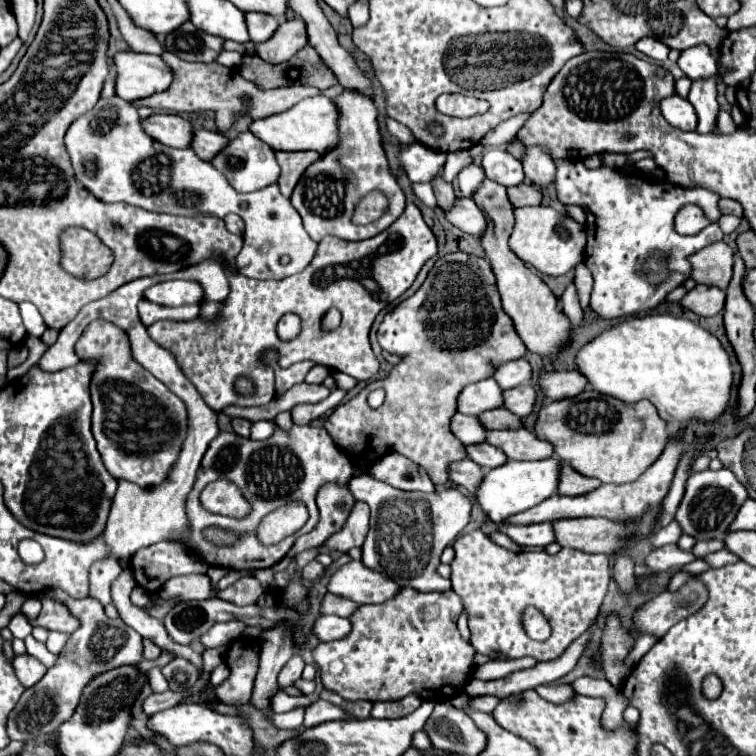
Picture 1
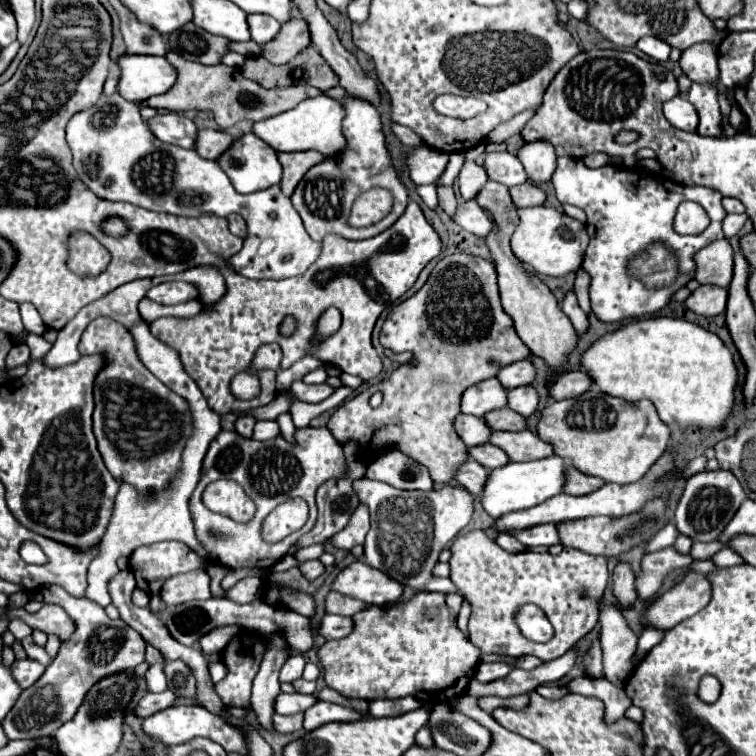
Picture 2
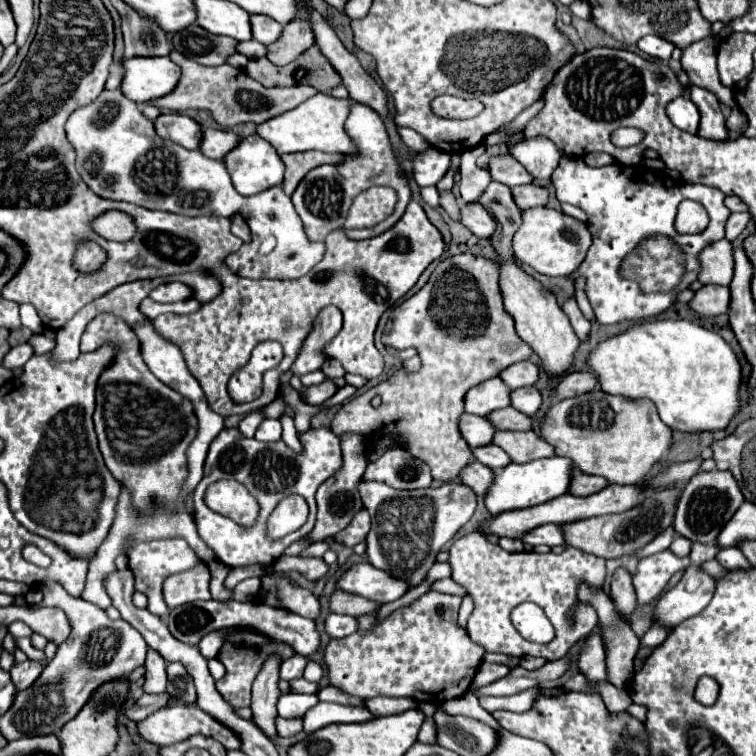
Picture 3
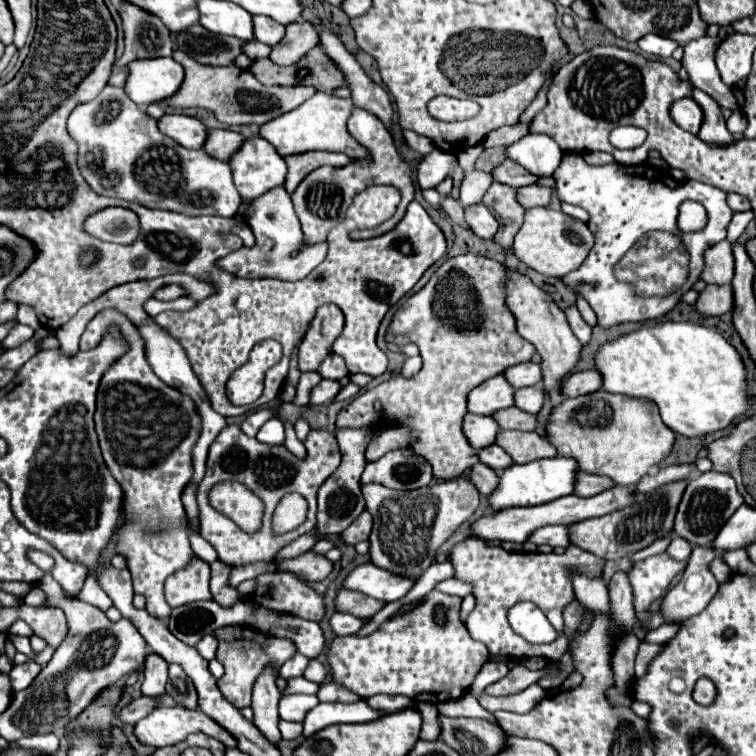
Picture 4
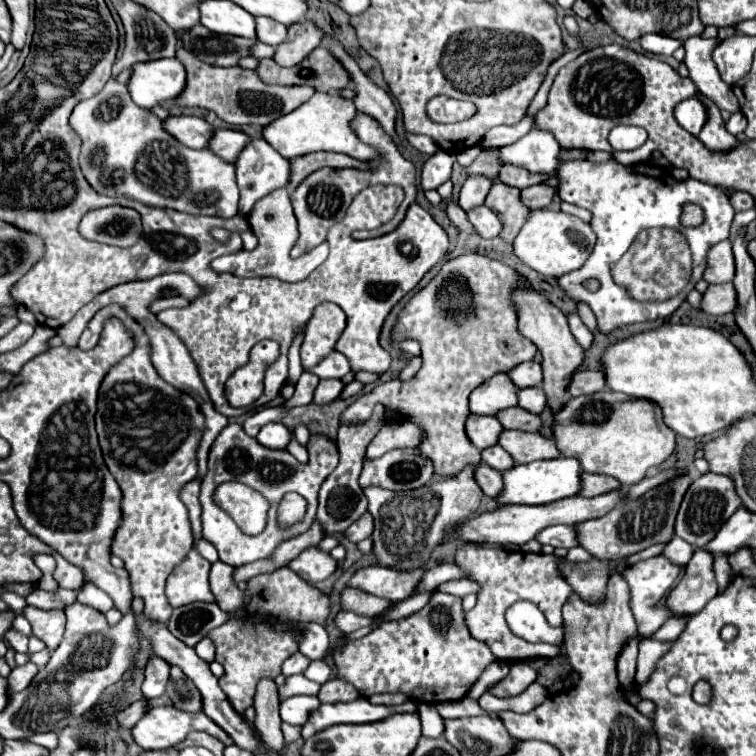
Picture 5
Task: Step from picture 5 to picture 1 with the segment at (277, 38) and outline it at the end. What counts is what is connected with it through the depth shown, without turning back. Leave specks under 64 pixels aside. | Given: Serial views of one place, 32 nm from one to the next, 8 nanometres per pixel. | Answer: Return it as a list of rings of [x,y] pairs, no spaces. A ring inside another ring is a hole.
[[[246,12],[244,14],[244,20],[248,22],[250,40],[256,42],[256,44],[268,40],[276,32],[276,28],[280,26],[278,18],[272,18],[272,16],[260,14],[260,12]]]

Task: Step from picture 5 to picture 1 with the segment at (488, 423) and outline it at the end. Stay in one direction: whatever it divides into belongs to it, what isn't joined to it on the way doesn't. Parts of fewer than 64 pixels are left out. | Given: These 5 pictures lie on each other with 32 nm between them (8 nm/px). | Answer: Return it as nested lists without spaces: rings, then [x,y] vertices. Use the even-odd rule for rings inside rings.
[[[454,414],[452,416],[452,434],[456,434],[456,438],[468,446],[468,444],[478,444],[484,442],[486,430],[482,428],[482,424],[478,422],[476,416],[466,416],[466,414]]]

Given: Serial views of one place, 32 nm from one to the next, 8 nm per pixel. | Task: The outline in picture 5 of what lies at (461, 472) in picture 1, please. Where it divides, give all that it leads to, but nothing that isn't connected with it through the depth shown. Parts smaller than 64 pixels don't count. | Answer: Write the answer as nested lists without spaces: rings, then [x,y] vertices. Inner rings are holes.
[[[482,462],[474,470],[474,478],[476,478],[476,484],[482,488],[482,492],[490,498],[494,498],[502,490],[502,474]]]

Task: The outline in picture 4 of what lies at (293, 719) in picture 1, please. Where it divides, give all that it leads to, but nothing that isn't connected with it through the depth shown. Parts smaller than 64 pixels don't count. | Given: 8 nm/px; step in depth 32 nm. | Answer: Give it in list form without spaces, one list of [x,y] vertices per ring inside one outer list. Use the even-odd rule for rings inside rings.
[[[280,720],[278,726],[280,726],[280,732],[282,732],[282,738],[286,738],[286,740],[296,738],[296,736],[302,734],[302,722],[284,722],[284,720]]]

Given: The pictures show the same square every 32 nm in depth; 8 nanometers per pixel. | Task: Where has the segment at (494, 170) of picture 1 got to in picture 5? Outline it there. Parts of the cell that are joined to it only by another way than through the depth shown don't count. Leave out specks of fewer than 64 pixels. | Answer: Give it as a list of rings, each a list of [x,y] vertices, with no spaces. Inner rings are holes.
[[[502,164],[500,172],[498,172],[498,180],[502,180],[508,186],[516,186],[516,188],[526,188],[526,186],[540,184],[550,176],[556,176],[556,172],[552,172],[552,174],[532,174],[524,168],[512,166],[512,164]]]

